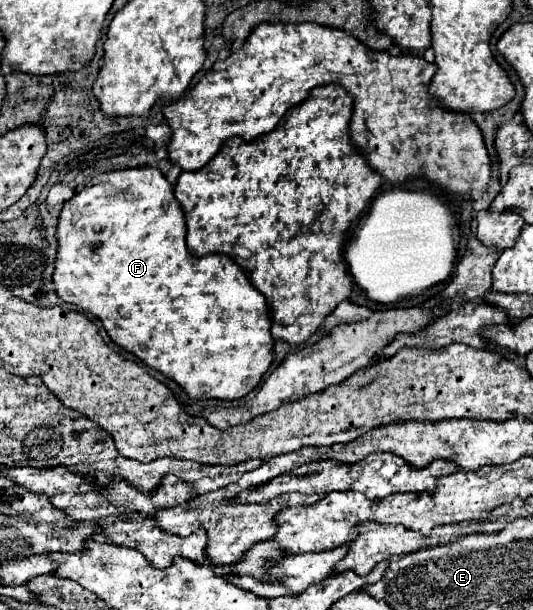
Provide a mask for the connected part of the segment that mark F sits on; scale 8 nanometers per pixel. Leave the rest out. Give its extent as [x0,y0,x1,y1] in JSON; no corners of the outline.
[52,166,274,400]

